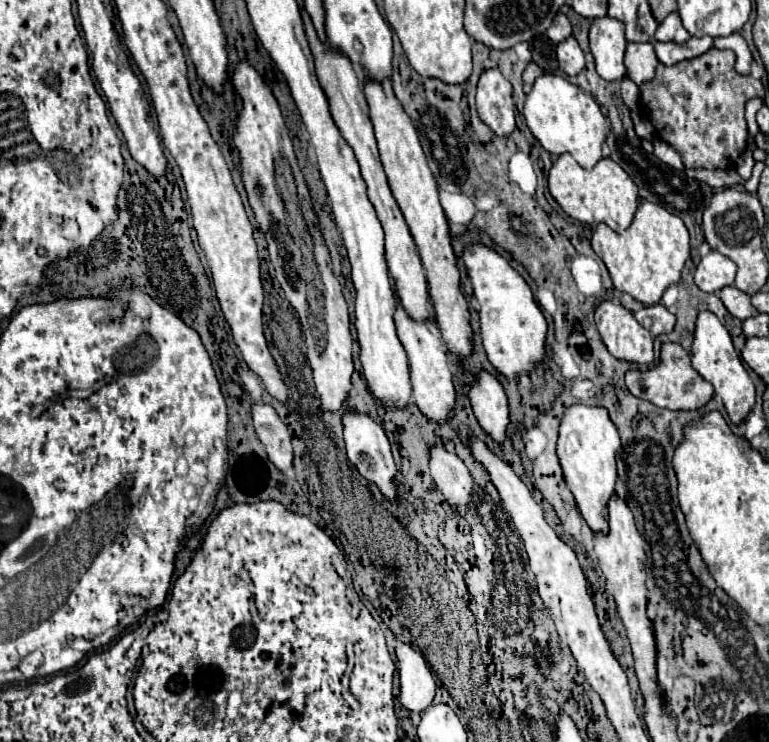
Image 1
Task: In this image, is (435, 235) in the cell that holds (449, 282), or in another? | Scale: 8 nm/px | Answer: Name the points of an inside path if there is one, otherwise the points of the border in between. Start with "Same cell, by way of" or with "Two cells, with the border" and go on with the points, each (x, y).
Same cell, by way of (440, 257)

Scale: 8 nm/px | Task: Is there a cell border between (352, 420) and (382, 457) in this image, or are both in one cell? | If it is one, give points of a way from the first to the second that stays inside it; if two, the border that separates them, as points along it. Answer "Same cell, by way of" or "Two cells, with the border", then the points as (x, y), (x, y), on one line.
Same cell, by way of (369, 441)

